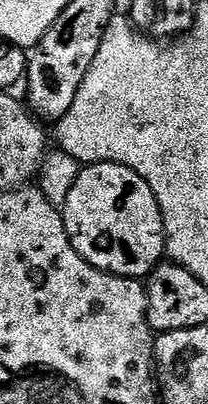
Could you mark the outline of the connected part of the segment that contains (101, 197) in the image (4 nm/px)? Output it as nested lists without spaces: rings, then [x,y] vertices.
[[[107,162],[95,166],[83,165],[80,176],[76,176],[76,184],[72,184],[72,192],[68,192],[68,200],[60,209],[72,248],[76,248],[78,255],[88,264],[105,274],[142,280],[153,274],[154,267],[163,261],[166,231],[162,229],[162,213],[152,188],[148,188],[145,180],[136,176],[132,168]]]

